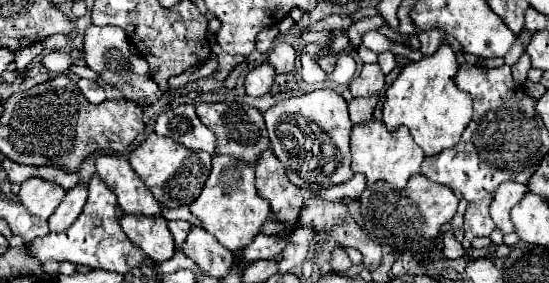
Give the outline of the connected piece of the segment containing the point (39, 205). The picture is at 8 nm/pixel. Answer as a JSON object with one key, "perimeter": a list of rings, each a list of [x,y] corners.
{"perimeter":[[[30,178],[30,180],[22,182],[22,188],[20,188],[18,196],[20,196],[22,206],[30,214],[34,214],[42,220],[48,220],[54,214],[56,206],[64,200],[66,190],[62,186],[58,186],[56,182]]]}

